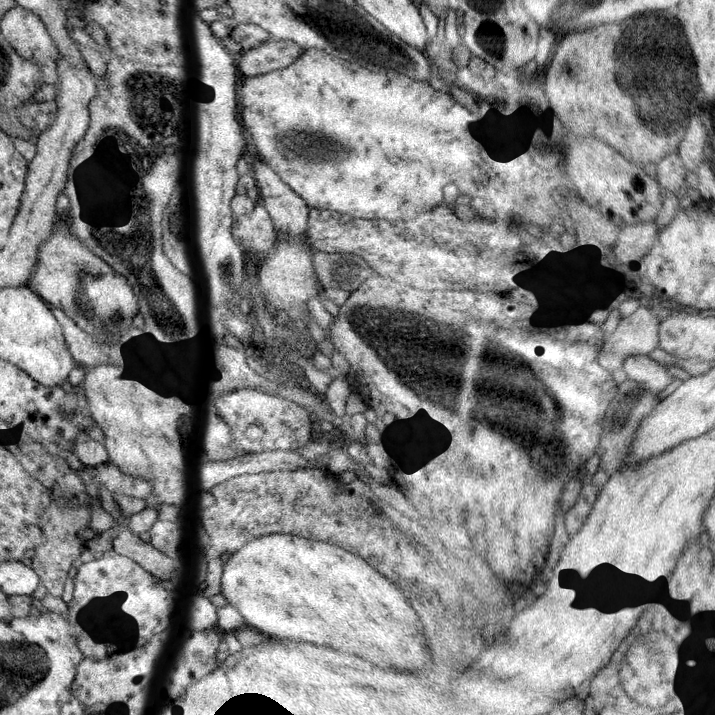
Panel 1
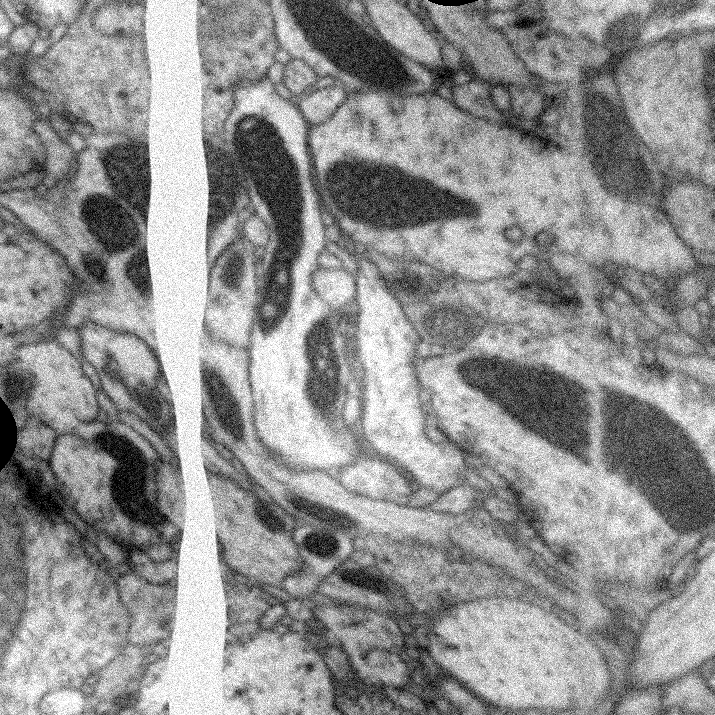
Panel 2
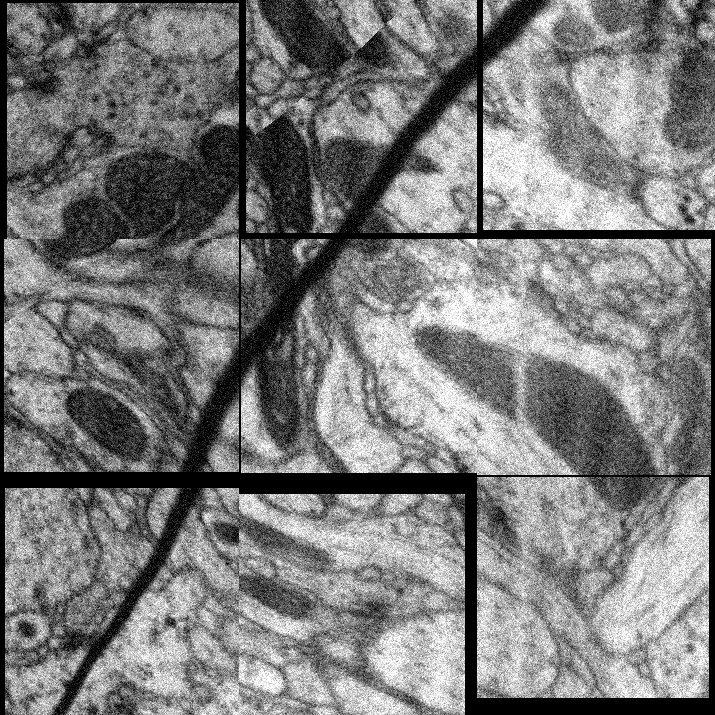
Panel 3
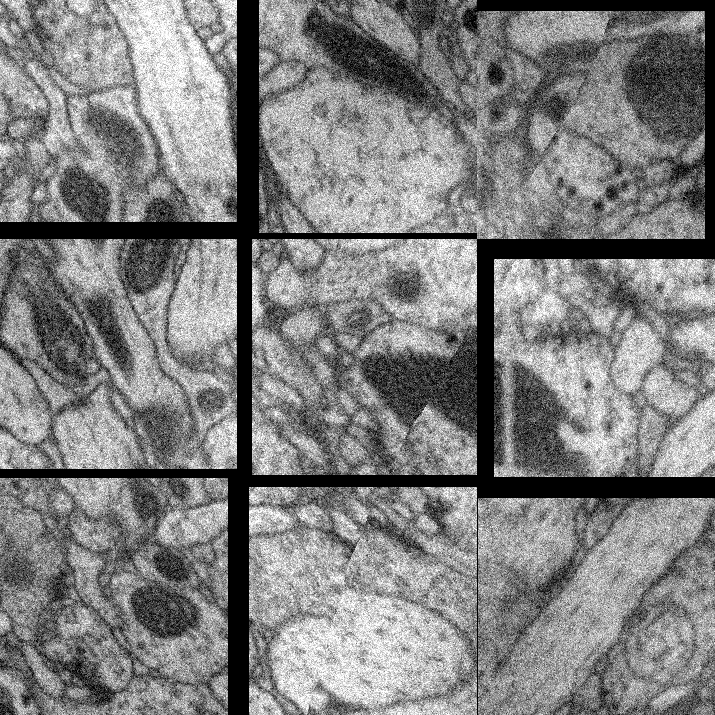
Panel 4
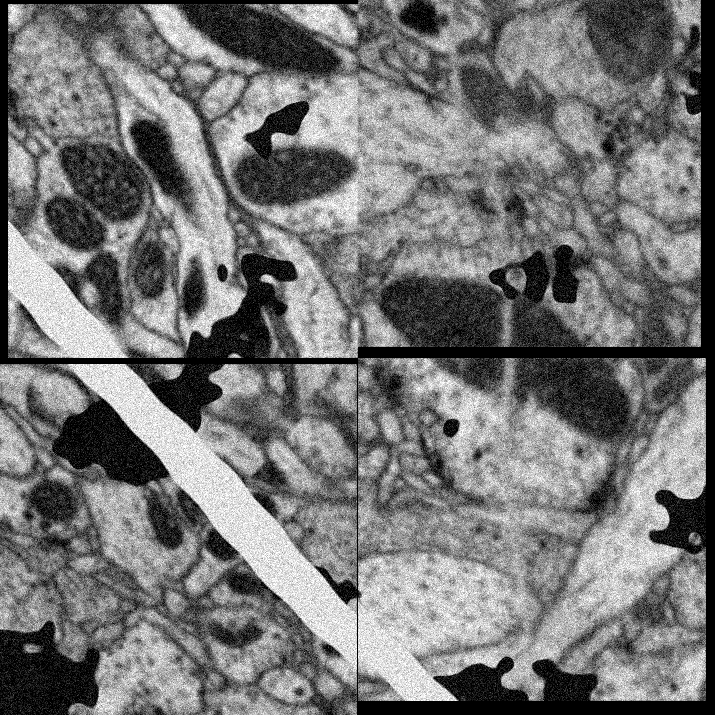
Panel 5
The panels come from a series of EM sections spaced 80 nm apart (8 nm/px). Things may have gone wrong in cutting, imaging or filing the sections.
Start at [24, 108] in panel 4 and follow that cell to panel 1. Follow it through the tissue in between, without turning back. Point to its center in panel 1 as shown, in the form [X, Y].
[25, 32]

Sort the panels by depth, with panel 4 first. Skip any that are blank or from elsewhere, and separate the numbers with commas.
4, 1, 5, 2, 3

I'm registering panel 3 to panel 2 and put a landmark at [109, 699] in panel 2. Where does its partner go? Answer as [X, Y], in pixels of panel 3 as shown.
[74, 634]

